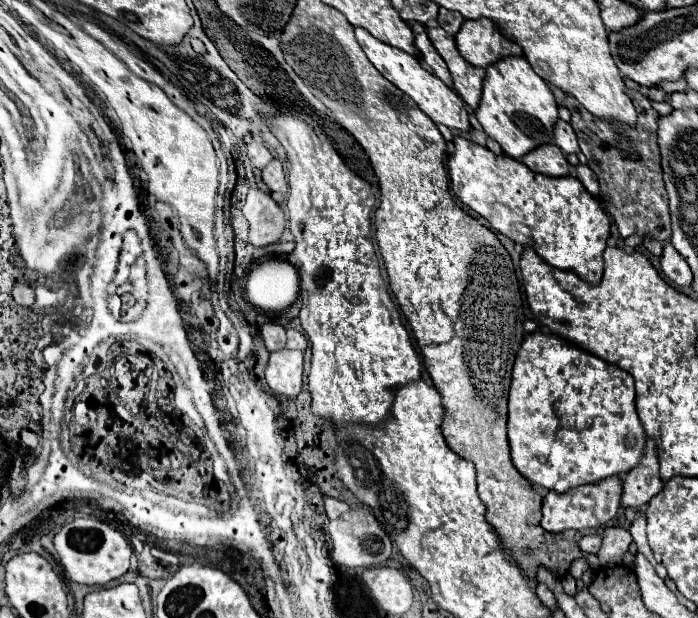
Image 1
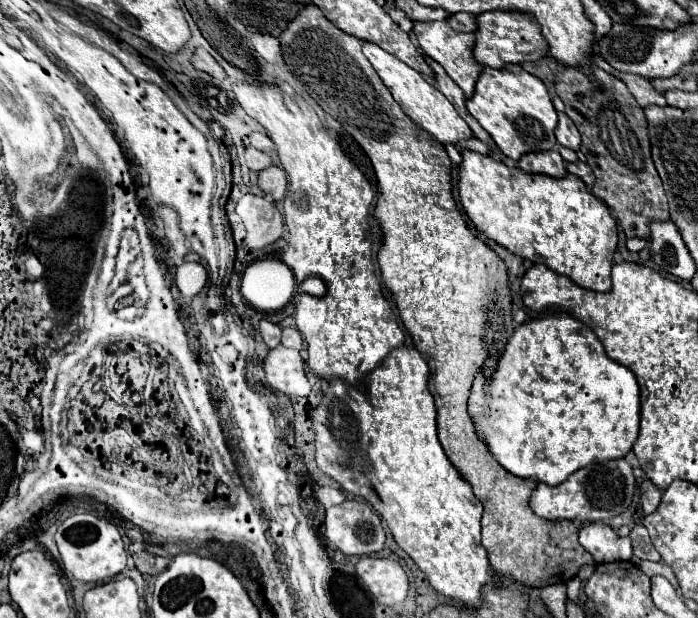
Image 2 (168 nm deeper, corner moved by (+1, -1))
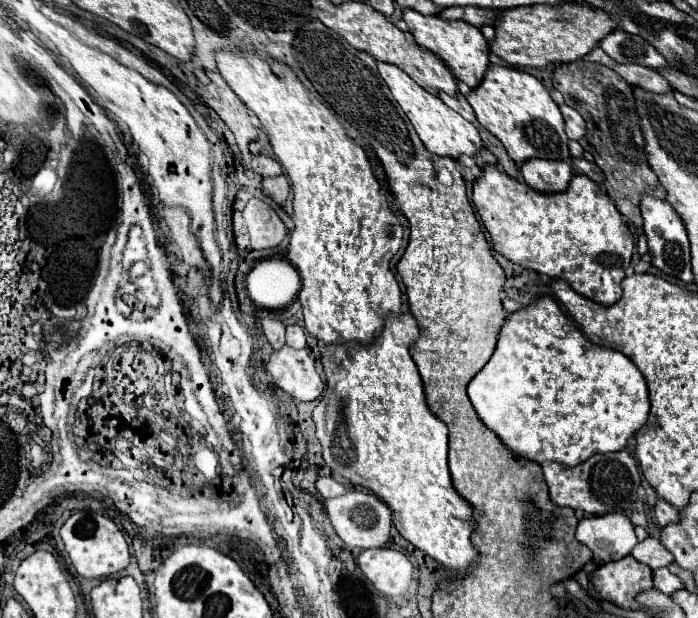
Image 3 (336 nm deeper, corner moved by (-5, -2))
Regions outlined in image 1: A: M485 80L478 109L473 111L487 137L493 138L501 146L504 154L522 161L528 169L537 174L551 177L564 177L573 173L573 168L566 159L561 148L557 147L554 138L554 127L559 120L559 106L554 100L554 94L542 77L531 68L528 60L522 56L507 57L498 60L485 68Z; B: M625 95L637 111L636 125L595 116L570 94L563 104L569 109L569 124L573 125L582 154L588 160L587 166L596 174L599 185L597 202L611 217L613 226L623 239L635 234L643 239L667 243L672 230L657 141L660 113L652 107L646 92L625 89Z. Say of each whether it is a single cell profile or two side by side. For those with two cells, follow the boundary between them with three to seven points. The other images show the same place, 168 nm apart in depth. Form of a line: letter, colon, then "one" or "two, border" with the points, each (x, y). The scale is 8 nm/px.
A: two, border (554, 143), (544, 143), (532, 148), (521, 160)
B: one

